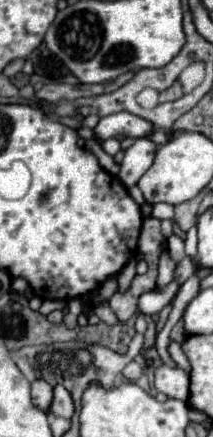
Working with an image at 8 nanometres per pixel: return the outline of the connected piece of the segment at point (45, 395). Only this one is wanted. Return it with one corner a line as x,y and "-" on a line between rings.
35,380
31,384
31,398
33,398
35,406
49,410
49,404
53,400
53,388
49,384
45,384
45,380

